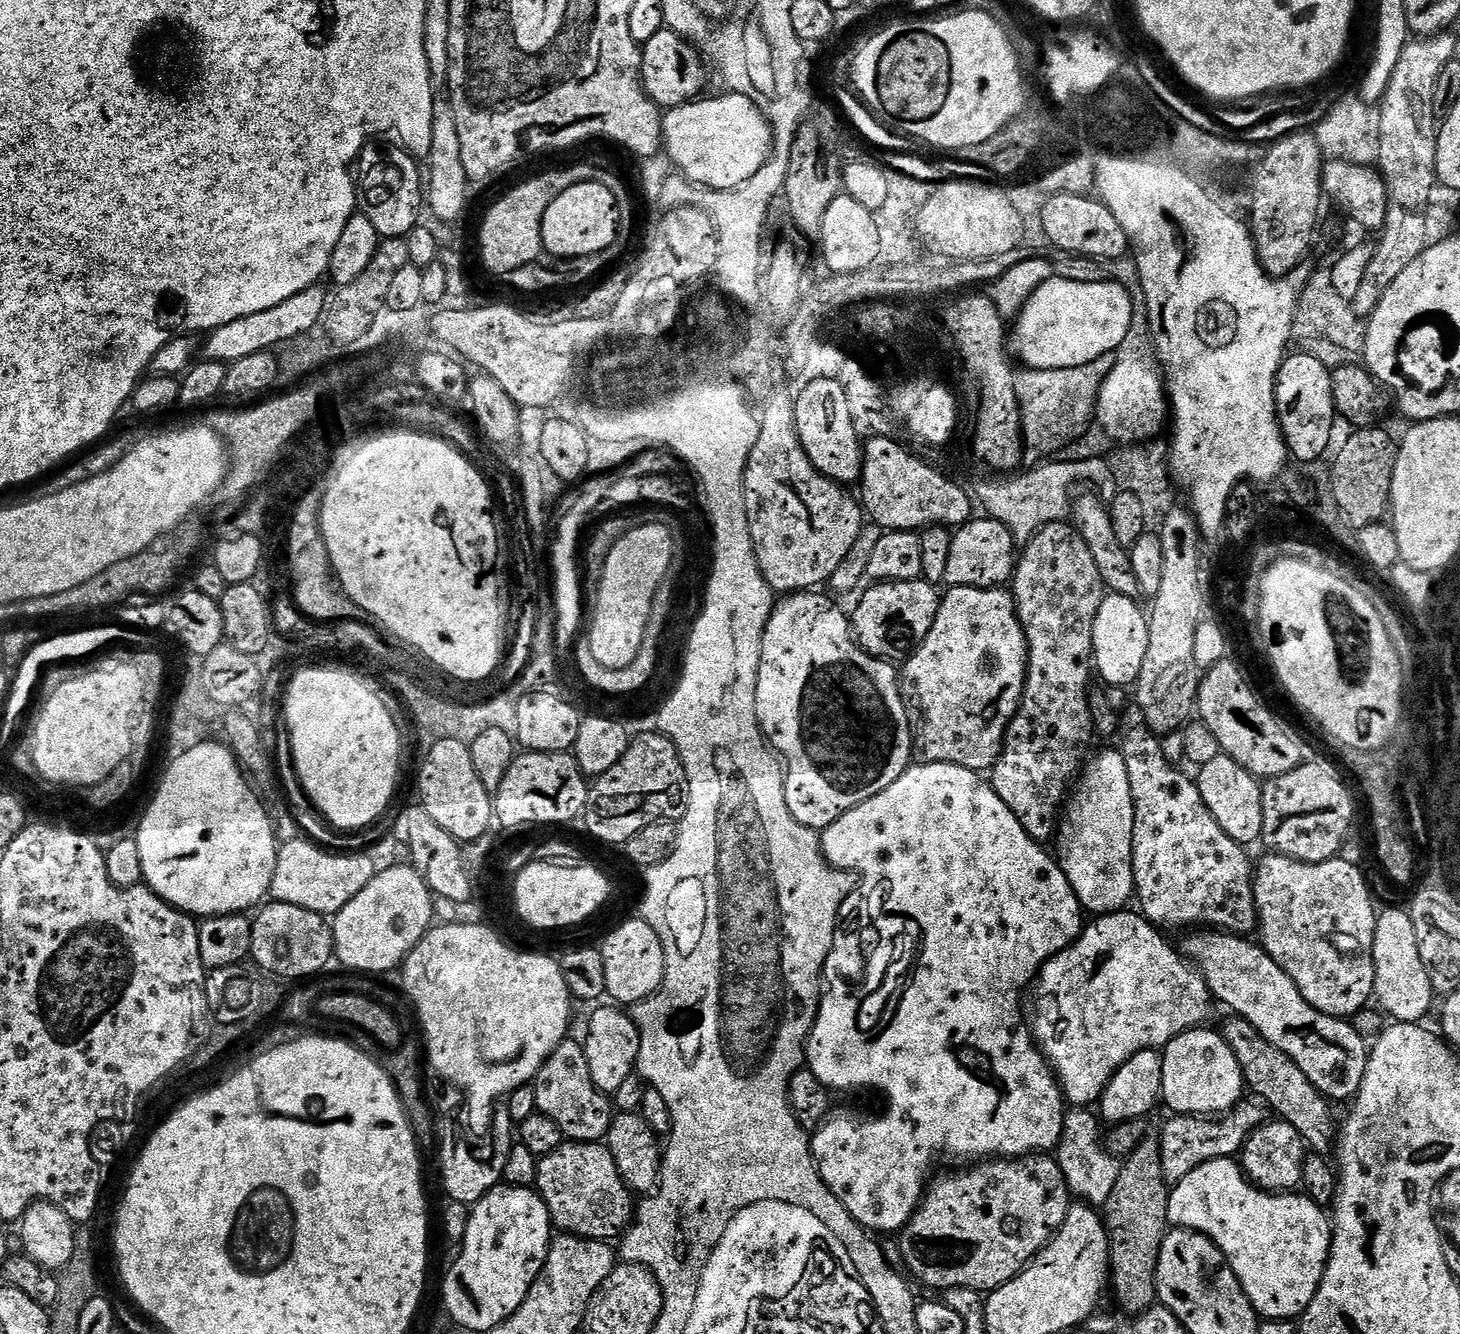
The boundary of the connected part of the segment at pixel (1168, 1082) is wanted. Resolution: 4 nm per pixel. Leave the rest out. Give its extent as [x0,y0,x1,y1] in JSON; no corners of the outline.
[1162,1027,1246,1118]

